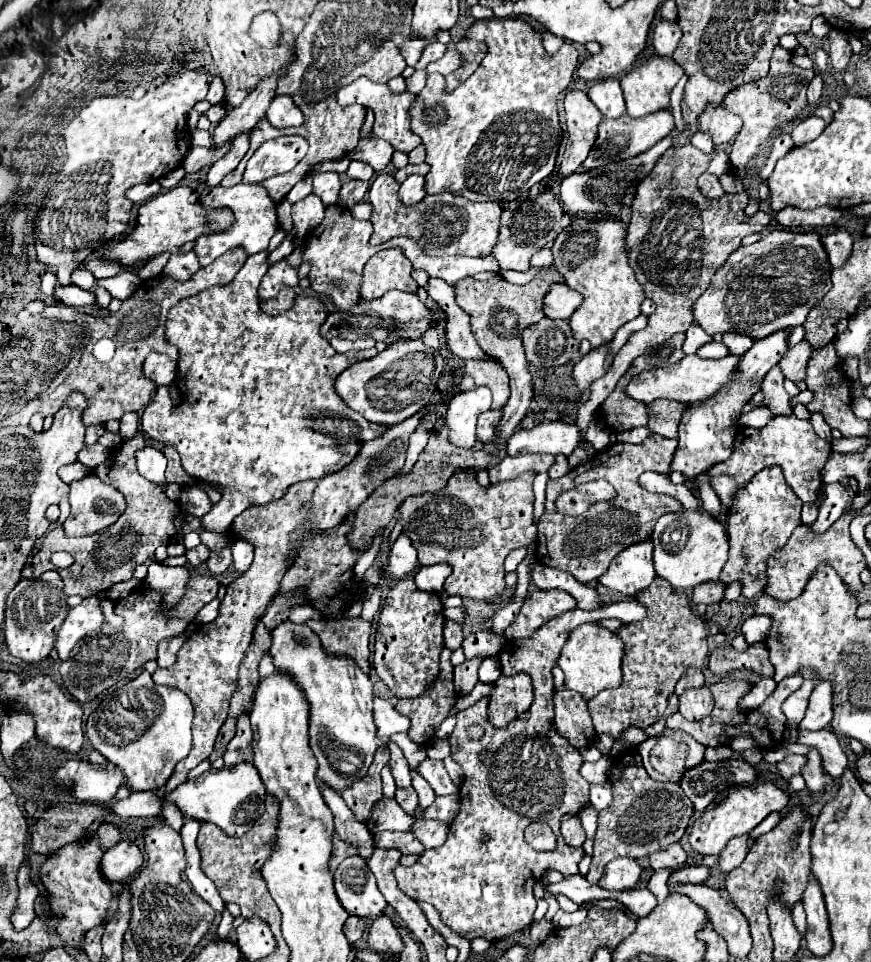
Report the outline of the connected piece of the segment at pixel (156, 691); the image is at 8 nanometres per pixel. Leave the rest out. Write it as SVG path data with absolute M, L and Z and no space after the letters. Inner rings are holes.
M142 670L134 680L108 690L98 708L88 716L86 734L104 758L124 772L132 792L156 790L166 784L174 766L190 752L192 716L194 708L184 692L154 684L150 674ZM138 714L150 714L150 718L138 718Z

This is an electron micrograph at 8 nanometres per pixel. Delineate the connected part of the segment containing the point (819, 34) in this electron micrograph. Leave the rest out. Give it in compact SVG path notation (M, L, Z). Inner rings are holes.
M818 16L818 18L814 18L810 32L812 32L816 38L824 38L824 36L828 34L828 30L830 30L830 26L828 26L828 22L824 20L824 16Z

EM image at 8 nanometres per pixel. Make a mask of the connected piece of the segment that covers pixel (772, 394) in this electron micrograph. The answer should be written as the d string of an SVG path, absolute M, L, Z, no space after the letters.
M772 368L764 380L762 380L762 392L764 392L764 404L768 406L768 410L772 414L792 414L792 406L790 406L790 396L784 390L784 374L780 372L780 368Z

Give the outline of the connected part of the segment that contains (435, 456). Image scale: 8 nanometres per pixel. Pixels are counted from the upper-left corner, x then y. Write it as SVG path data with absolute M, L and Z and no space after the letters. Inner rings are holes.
M438 416L434 422L434 432L424 448L424 452L420 454L418 462L414 464L414 468L408 474L398 476L396 480L388 480L386 484L378 486L370 498L354 512L354 520L352 520L352 530L348 532L348 544L352 544L354 550L358 552L366 552L370 550L370 546L374 544L374 536L376 534L384 534L388 524L394 518L394 510L408 498L408 496L420 496L424 492L438 492L440 488L444 488L444 484L448 484L448 478L458 470L458 468L492 468L501 460L500 456L491 456L486 454L484 450L472 450L472 448L460 448L456 444L452 444L448 440L448 426L444 424L444 418Z

